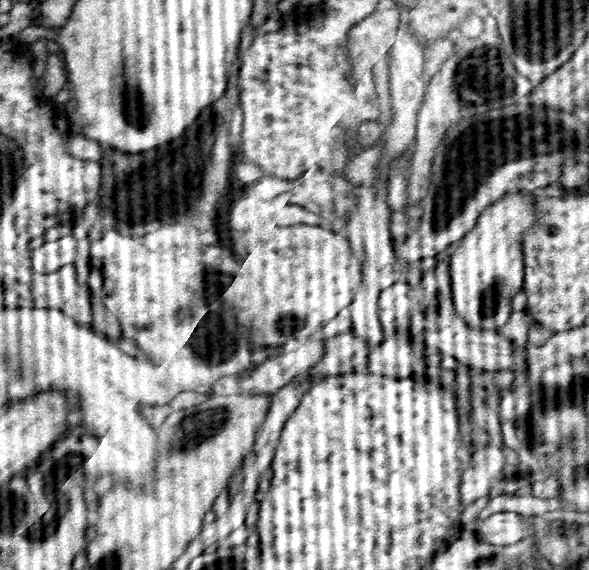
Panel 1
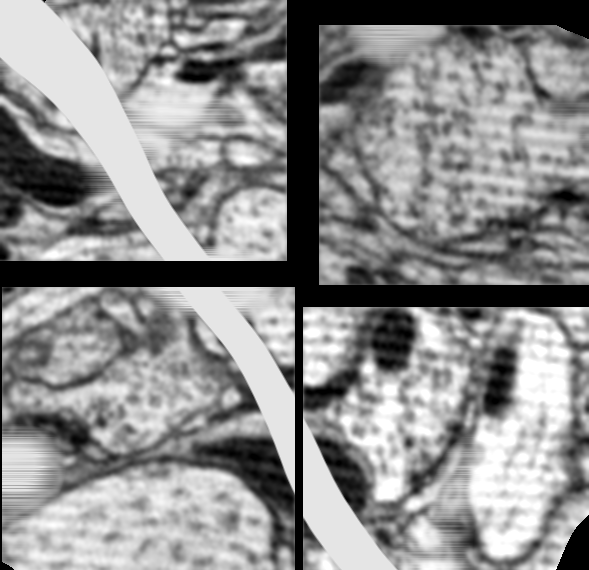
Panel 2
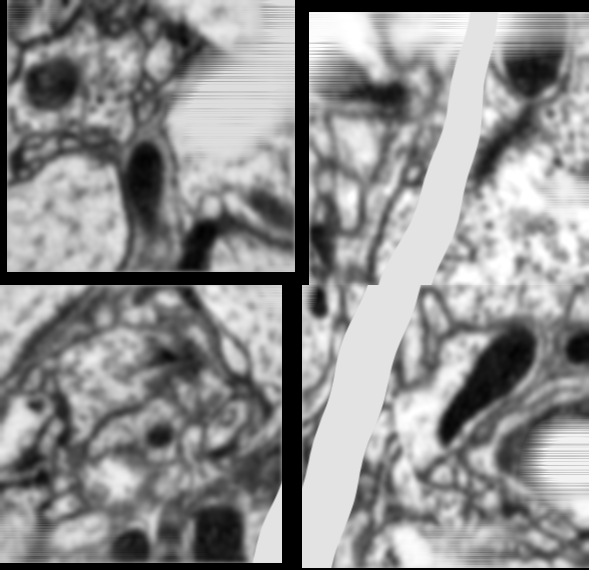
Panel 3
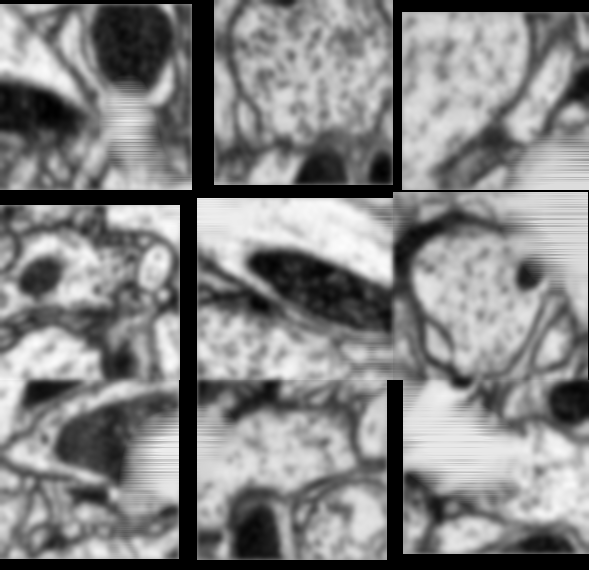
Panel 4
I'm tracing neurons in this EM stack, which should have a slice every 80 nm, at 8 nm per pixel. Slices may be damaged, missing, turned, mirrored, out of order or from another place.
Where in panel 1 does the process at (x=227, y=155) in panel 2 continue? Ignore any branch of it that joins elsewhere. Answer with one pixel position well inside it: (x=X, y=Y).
(x=398, y=304)

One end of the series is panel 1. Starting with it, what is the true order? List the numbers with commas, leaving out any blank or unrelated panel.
1, 2, 3, 4

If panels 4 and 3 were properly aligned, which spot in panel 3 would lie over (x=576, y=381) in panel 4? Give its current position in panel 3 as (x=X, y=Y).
(x=172, y=413)

